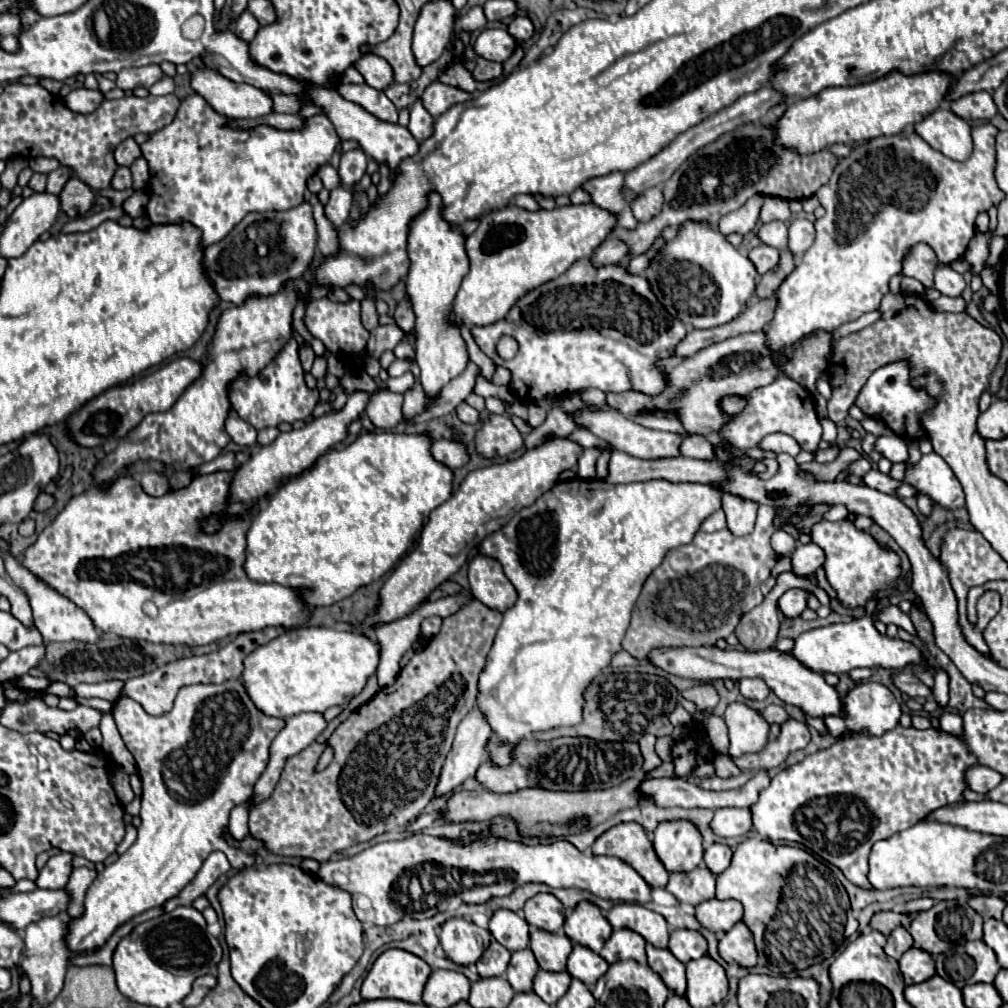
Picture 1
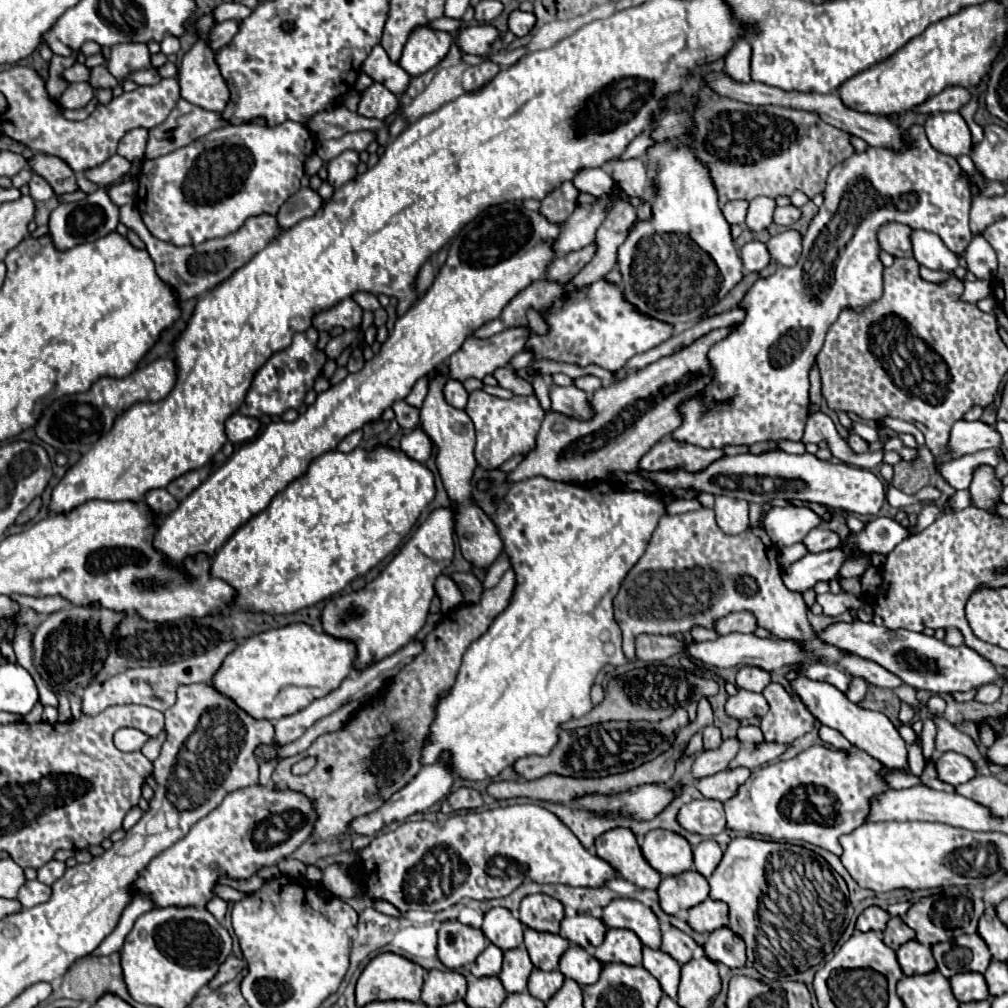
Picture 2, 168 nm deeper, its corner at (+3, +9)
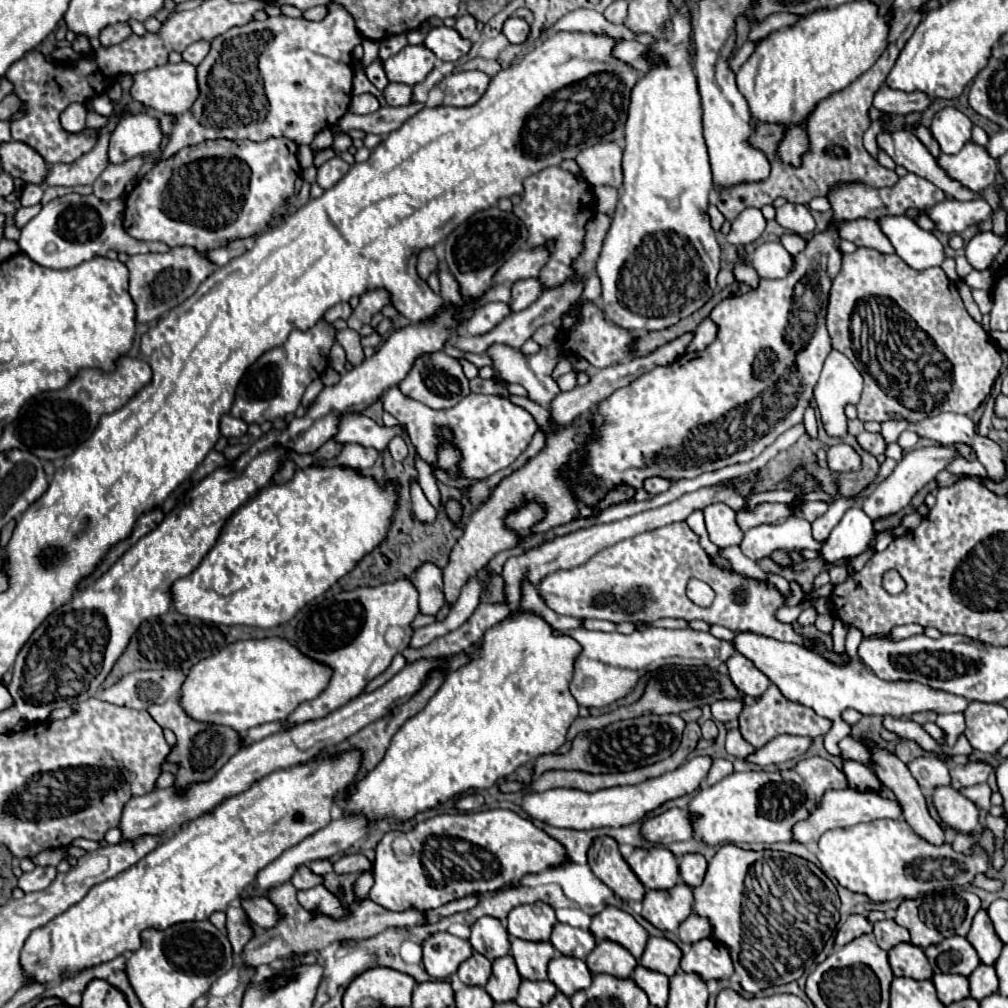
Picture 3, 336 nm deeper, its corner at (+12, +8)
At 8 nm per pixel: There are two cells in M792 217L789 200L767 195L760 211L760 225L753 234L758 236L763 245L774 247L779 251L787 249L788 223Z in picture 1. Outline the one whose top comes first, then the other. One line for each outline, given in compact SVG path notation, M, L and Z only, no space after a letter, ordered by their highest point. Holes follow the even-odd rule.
M771 195L765 196L759 216L760 223L771 223L771 221L790 223L792 217L789 200Z
M771 221L771 223L760 223L753 233L763 245L774 247L779 251L787 249L789 243L789 226L782 221Z

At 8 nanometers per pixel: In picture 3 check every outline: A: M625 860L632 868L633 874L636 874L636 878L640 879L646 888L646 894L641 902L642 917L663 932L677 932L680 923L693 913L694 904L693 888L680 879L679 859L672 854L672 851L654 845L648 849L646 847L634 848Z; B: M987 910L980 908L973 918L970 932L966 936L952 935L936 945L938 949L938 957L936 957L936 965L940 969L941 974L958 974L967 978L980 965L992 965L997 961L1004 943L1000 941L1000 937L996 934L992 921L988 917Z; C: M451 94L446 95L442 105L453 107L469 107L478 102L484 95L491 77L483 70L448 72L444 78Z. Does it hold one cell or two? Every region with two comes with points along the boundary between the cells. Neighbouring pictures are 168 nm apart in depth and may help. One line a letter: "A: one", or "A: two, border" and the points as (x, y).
A: two, border (680, 879), (669, 889), (646, 890)
B: two, border (966, 936), (965, 938), (977, 953), (980, 962)
C: one

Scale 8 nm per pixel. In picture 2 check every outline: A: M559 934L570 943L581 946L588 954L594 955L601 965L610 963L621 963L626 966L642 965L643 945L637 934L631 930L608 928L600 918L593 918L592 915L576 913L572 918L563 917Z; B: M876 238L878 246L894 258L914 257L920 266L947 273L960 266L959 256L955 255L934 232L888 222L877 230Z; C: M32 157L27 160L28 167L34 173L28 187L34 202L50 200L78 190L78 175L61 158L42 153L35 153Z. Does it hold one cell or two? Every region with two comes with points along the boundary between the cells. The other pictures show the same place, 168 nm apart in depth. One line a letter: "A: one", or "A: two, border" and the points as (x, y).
A: two, border (608, 928), (602, 941), (594, 950), (594, 954)
B: two, border (912, 229), (909, 232), (909, 244), (912, 248), (913, 256)
C: two, border (34, 173), (37, 173), (48, 184), (56, 196)

